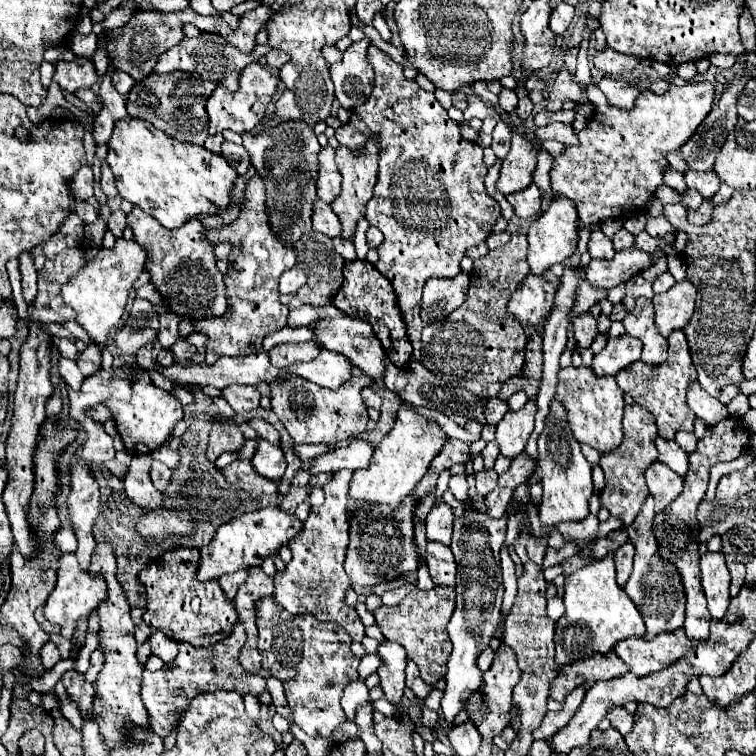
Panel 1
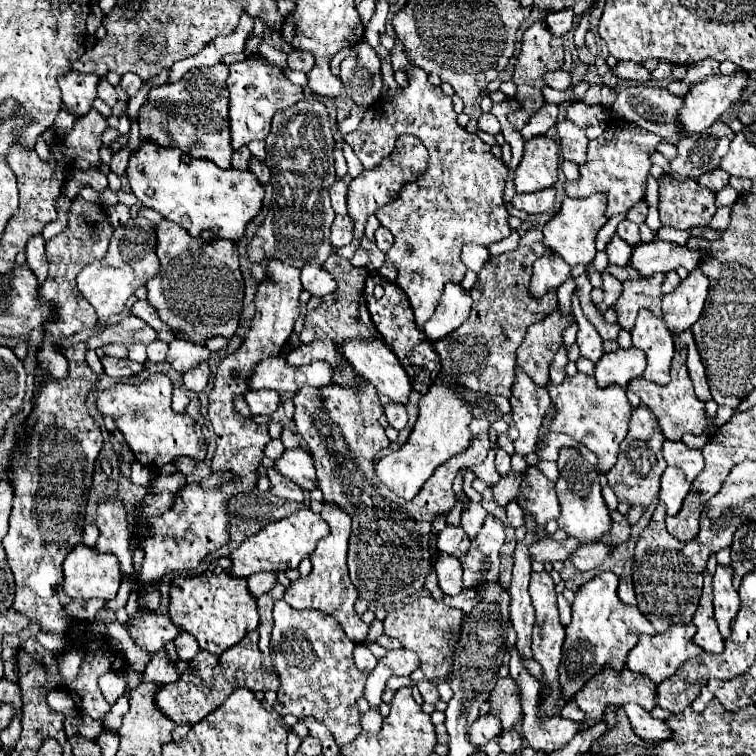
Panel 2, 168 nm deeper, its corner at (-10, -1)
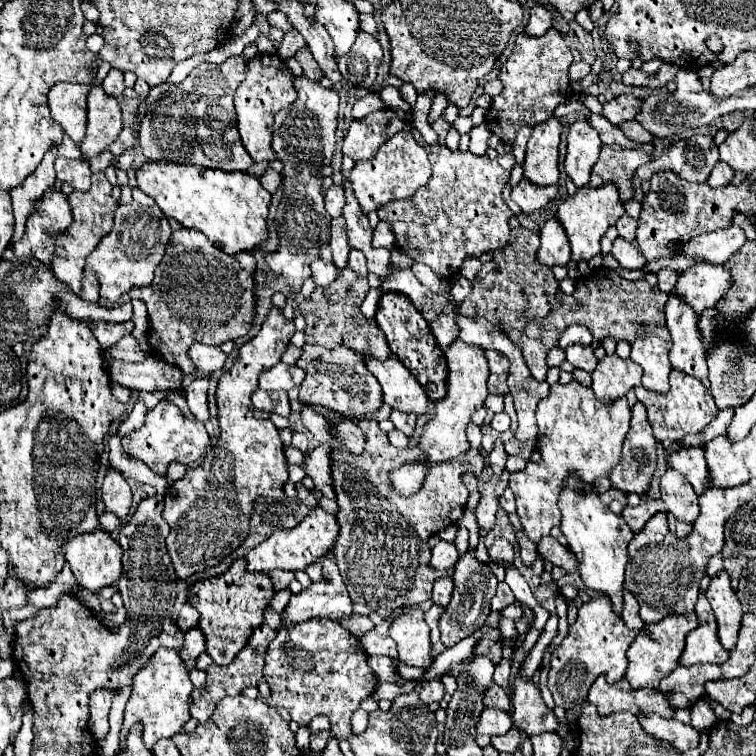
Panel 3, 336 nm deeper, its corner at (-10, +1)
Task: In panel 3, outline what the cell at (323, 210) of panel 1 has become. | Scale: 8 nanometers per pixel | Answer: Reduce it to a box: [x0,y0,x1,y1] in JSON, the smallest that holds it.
[330,216,350,270]

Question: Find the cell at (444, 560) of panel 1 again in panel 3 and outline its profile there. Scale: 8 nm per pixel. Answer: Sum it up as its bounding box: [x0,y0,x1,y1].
[432,576,454,606]

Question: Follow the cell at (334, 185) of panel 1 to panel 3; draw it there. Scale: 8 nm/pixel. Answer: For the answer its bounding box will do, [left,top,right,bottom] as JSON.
[324,184,346,218]

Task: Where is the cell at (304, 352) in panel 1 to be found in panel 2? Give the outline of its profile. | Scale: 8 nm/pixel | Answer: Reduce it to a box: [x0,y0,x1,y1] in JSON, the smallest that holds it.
[286,340,490,606]

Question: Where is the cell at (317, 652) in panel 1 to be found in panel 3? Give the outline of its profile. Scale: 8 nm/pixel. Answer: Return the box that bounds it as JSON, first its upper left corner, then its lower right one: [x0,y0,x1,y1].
[264,618,376,738]

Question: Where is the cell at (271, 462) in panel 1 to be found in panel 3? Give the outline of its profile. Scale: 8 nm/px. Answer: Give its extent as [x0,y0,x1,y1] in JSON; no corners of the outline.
[302,446,334,498]

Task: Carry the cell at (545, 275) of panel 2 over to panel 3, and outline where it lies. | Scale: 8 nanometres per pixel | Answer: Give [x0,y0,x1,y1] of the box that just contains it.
[536,218,570,268]

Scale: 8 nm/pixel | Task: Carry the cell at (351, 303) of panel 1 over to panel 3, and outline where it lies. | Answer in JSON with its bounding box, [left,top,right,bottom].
[376,292,446,402]

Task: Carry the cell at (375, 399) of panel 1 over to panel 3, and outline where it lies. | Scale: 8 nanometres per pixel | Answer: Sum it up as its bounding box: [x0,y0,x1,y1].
[390,410,416,436]

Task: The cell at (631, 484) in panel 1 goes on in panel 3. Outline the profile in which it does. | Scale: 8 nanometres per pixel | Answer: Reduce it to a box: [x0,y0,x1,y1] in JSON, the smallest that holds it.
[610,402,658,496]

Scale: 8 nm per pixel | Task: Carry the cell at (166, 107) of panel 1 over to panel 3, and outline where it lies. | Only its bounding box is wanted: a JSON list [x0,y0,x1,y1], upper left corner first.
[138,56,252,172]

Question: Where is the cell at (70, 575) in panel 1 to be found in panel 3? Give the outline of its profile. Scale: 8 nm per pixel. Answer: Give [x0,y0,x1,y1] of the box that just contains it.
[62,530,122,592]

